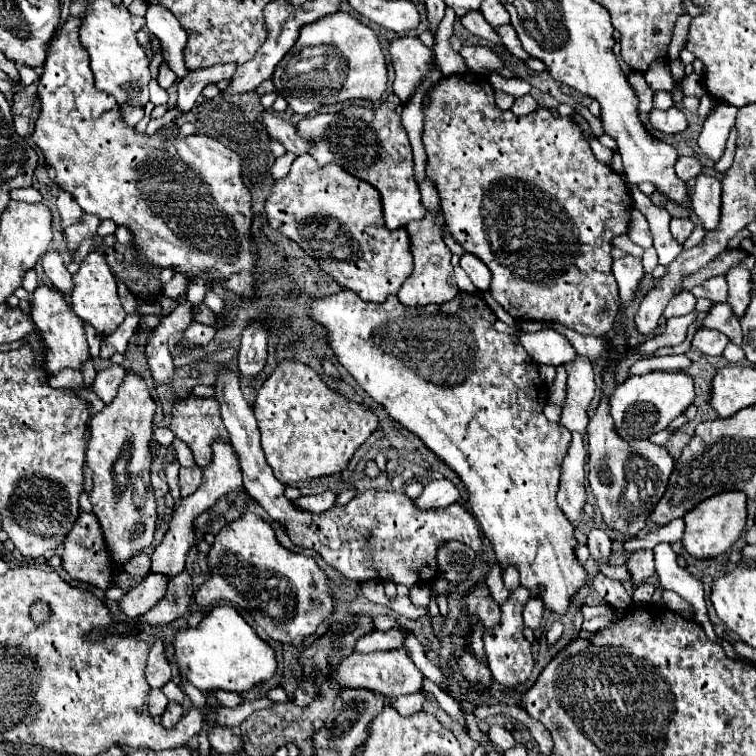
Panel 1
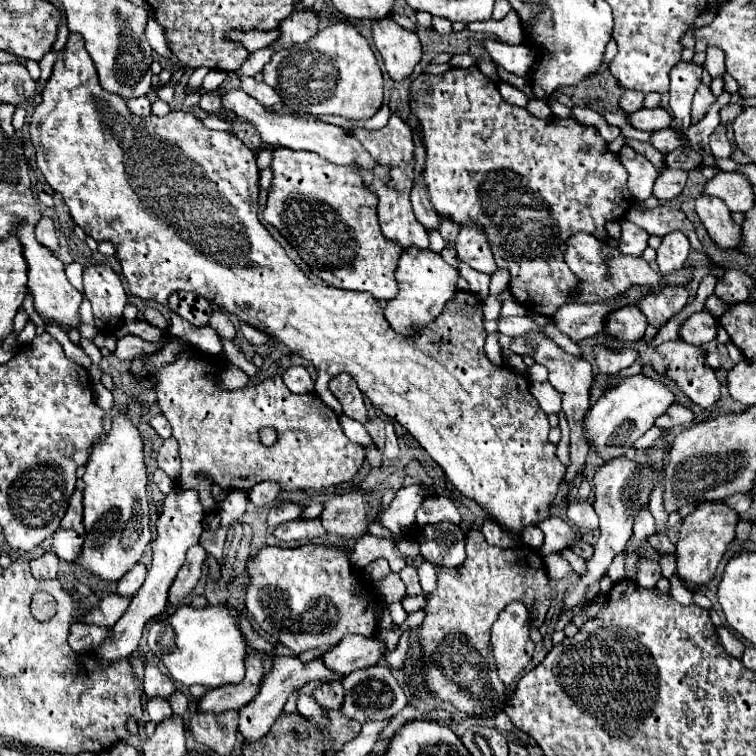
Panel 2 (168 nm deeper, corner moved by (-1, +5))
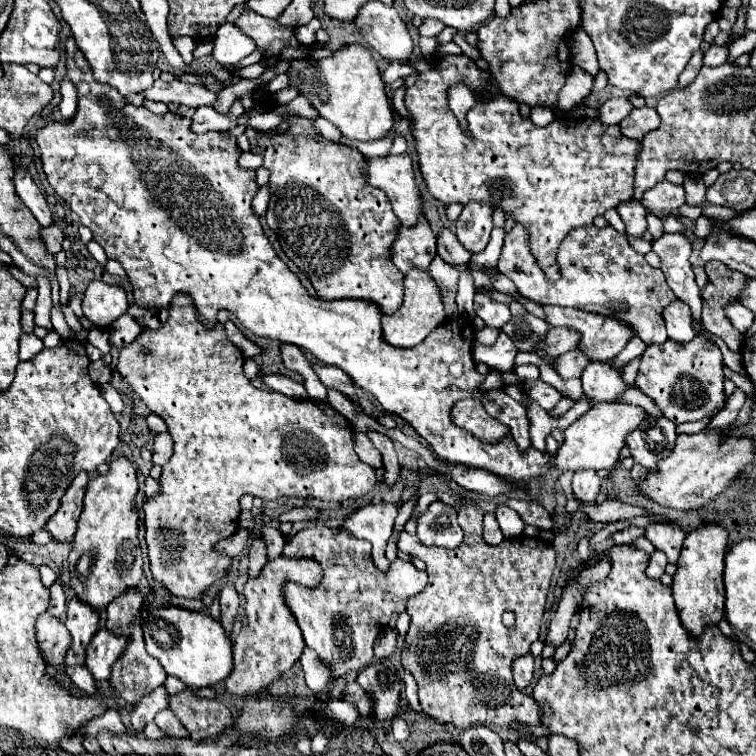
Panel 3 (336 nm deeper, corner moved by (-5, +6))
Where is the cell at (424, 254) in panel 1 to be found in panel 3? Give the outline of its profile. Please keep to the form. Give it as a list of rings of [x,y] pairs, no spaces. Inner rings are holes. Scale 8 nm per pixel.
[[[415,269],[405,275],[405,297],[399,311],[393,315],[383,315],[381,325],[383,325],[383,337],[387,343],[395,347],[415,347],[443,321],[445,321],[445,311],[443,311],[441,287],[427,271]]]

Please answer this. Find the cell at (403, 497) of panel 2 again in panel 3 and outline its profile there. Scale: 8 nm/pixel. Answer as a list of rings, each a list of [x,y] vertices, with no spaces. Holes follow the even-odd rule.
[[[403,501],[399,503],[381,503],[381,505],[365,505],[355,511],[349,519],[345,519],[343,527],[355,535],[357,539],[367,539],[373,545],[373,561],[383,573],[389,569],[389,561],[383,555],[383,549],[391,537],[391,529],[395,517],[399,515]]]

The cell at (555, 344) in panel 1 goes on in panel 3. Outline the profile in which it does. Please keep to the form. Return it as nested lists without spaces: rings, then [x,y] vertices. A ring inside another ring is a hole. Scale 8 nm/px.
[[[477,293],[475,295],[475,315],[481,317],[489,327],[493,329],[501,329],[505,323],[511,321],[511,311],[507,305],[503,303],[495,303],[493,299],[489,299],[487,295],[483,293]]]

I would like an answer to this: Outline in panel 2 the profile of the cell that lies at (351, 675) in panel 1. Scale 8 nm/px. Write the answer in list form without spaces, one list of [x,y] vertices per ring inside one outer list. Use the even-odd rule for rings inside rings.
[[[275,652],[271,654],[271,660],[273,660],[273,670],[267,672],[267,676],[263,678],[259,694],[255,696],[255,700],[251,700],[251,704],[247,704],[239,710],[239,732],[243,734],[245,742],[257,742],[259,738],[263,738],[271,730],[271,724],[275,724],[277,716],[281,714],[281,710],[293,690],[305,686],[307,682],[323,680],[323,678],[327,680],[333,676],[331,672],[327,672],[327,668],[323,668],[323,664],[319,664],[319,660],[311,660],[307,664],[301,664],[301,660],[293,658],[293,656],[277,658]]]

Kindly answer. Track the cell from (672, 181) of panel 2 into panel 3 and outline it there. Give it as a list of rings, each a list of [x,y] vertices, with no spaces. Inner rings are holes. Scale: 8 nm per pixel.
[[[669,181],[657,183],[641,199],[641,205],[647,207],[649,211],[653,211],[653,213],[677,211],[683,203],[685,203],[685,189],[683,189],[683,185],[669,183]]]

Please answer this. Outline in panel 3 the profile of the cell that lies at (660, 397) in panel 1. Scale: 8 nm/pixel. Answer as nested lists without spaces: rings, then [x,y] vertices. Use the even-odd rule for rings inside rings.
[[[595,403],[585,415],[581,415],[567,431],[565,443],[555,455],[555,465],[561,471],[579,471],[579,469],[613,469],[619,463],[619,453],[625,447],[627,435],[635,431],[647,419],[647,411],[639,405],[629,403]]]

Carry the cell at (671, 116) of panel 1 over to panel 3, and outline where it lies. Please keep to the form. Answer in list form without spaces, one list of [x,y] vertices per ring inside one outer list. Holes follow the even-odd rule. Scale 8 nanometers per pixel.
[[[641,107],[641,109],[633,109],[621,123],[621,131],[623,135],[627,135],[629,139],[635,139],[635,141],[641,141],[647,133],[655,131],[659,127],[661,119],[659,119],[659,113],[655,109],[649,109],[649,107]]]

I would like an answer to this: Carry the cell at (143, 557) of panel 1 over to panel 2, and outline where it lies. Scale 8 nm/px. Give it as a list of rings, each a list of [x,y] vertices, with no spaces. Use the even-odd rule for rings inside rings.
[[[135,564],[135,568],[131,568],[131,572],[127,572],[127,576],[123,576],[123,580],[117,584],[117,592],[119,596],[127,596],[133,598],[135,592],[141,588],[143,580],[145,580],[145,566],[143,564]]]

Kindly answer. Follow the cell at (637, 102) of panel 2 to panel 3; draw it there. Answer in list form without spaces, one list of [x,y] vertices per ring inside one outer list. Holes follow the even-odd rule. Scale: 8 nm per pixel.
[[[615,97],[615,99],[607,99],[601,107],[599,107],[599,119],[605,125],[617,125],[623,117],[627,117],[633,111],[633,105],[629,103],[627,97]]]

